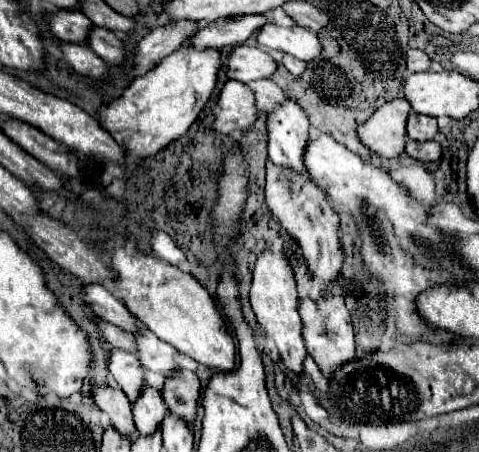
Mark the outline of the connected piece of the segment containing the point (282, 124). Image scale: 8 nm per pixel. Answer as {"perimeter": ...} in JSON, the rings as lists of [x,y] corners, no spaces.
{"perimeter":[[[285,100],[277,112],[269,114],[267,132],[269,160],[275,166],[297,170],[297,174],[309,178],[303,164],[305,148],[309,144],[309,122],[303,110],[295,102]]]}

